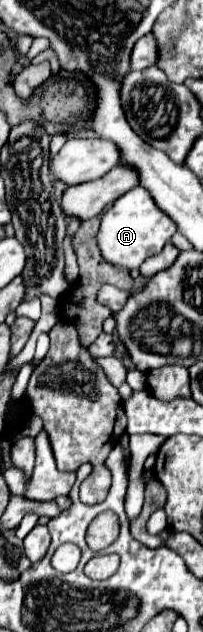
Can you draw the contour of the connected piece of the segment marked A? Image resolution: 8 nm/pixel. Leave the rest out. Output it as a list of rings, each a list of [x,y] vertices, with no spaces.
[[[136,187],[124,193],[120,199],[116,199],[110,211],[102,217],[102,225],[98,231],[98,247],[106,261],[126,269],[138,269],[144,259],[162,251],[166,241],[170,241],[174,233],[174,221],[164,211],[160,211],[148,189]]]

